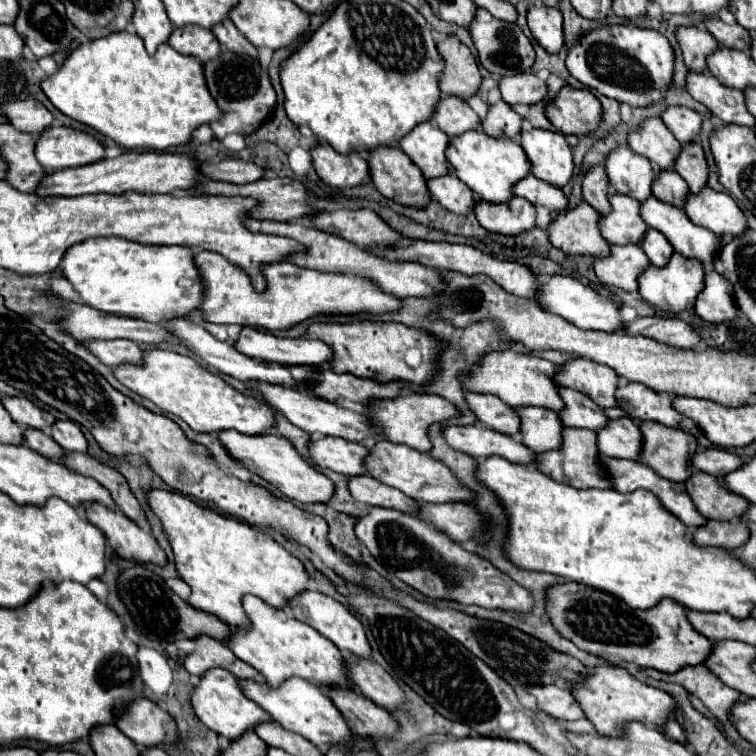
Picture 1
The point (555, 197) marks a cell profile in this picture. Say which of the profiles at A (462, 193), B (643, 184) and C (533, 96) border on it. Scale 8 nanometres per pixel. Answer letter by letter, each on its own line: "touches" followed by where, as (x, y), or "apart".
A: apart
B: apart
C: apart

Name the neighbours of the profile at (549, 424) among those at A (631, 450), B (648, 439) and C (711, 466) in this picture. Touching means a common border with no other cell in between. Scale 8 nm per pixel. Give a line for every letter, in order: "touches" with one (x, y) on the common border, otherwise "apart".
A: apart
B: apart
C: apart

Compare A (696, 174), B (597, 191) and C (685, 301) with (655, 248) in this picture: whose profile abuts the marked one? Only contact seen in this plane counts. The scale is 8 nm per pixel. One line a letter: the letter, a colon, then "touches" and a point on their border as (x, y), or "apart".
A: apart
B: apart
C: touches (665, 264)

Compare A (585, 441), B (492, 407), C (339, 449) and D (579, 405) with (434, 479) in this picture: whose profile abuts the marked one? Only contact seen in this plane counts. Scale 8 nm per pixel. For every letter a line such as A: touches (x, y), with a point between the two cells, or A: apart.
A: apart
B: apart
C: touches (362, 461)
D: apart

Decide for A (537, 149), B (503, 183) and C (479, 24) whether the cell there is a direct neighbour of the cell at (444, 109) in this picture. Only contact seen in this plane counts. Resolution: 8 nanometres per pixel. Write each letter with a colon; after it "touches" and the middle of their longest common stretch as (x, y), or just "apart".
A: apart
B: touches (466, 132)
C: apart

